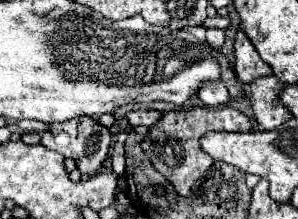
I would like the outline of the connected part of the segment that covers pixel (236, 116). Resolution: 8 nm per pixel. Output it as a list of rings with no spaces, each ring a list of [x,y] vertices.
[[[192,108],[192,110],[178,110],[168,112],[154,124],[142,142],[144,154],[150,158],[156,170],[160,170],[172,184],[180,196],[194,194],[202,180],[206,178],[214,160],[200,148],[198,140],[206,132],[250,132],[250,118],[234,108]]]

